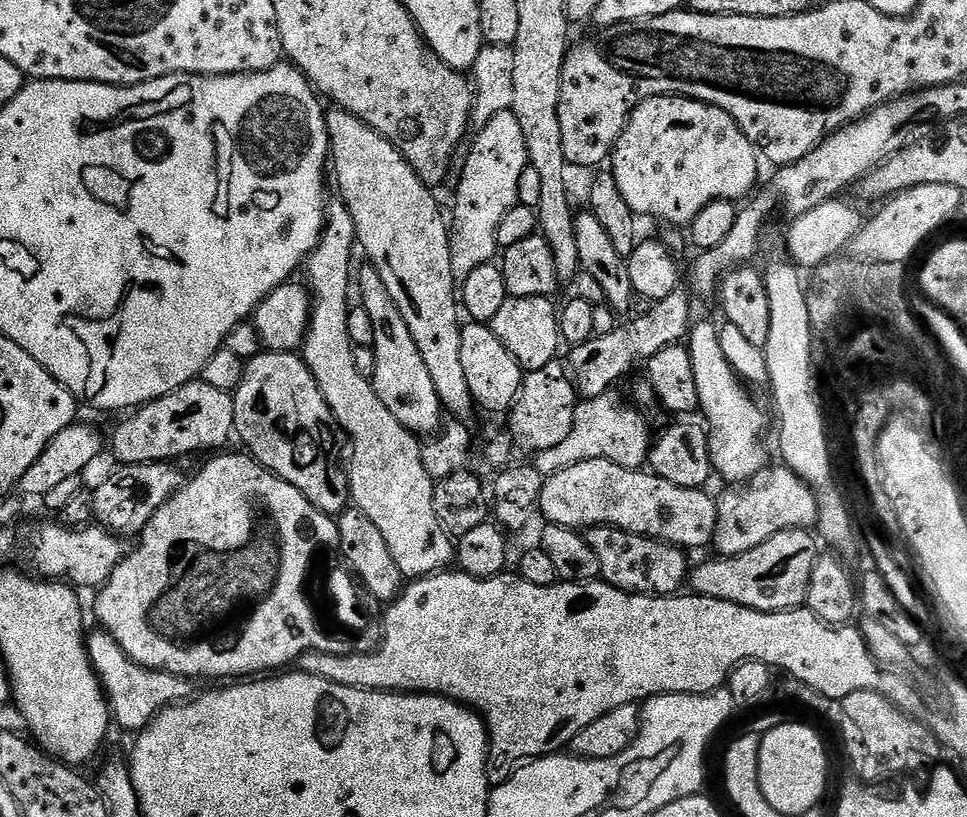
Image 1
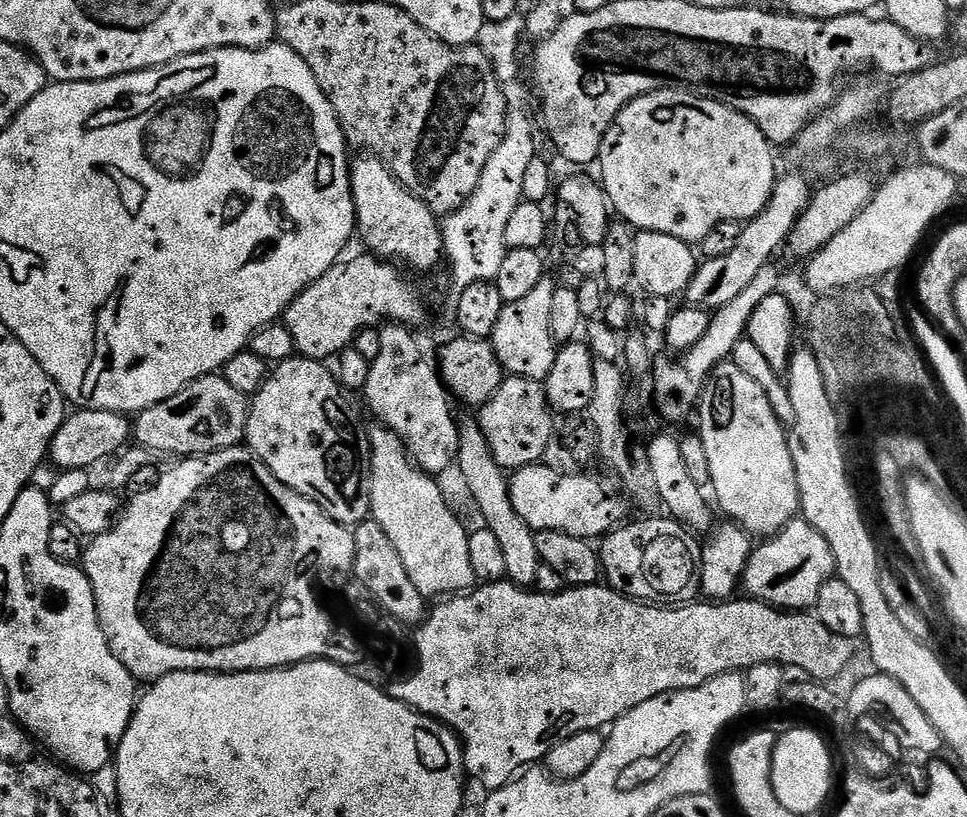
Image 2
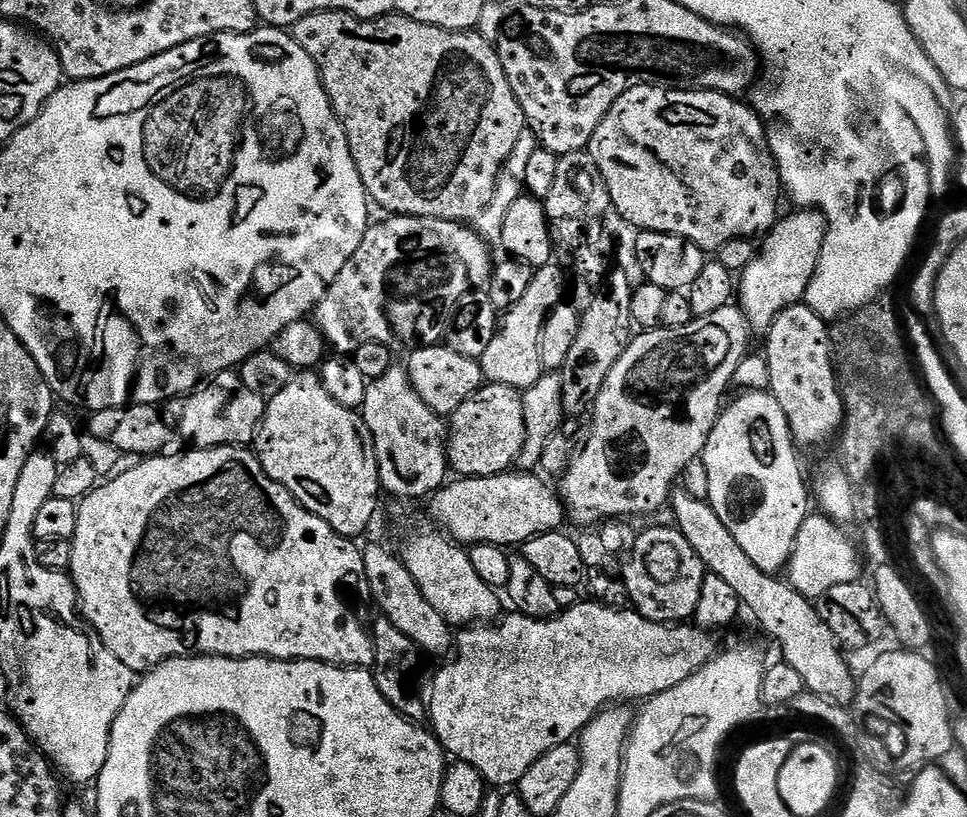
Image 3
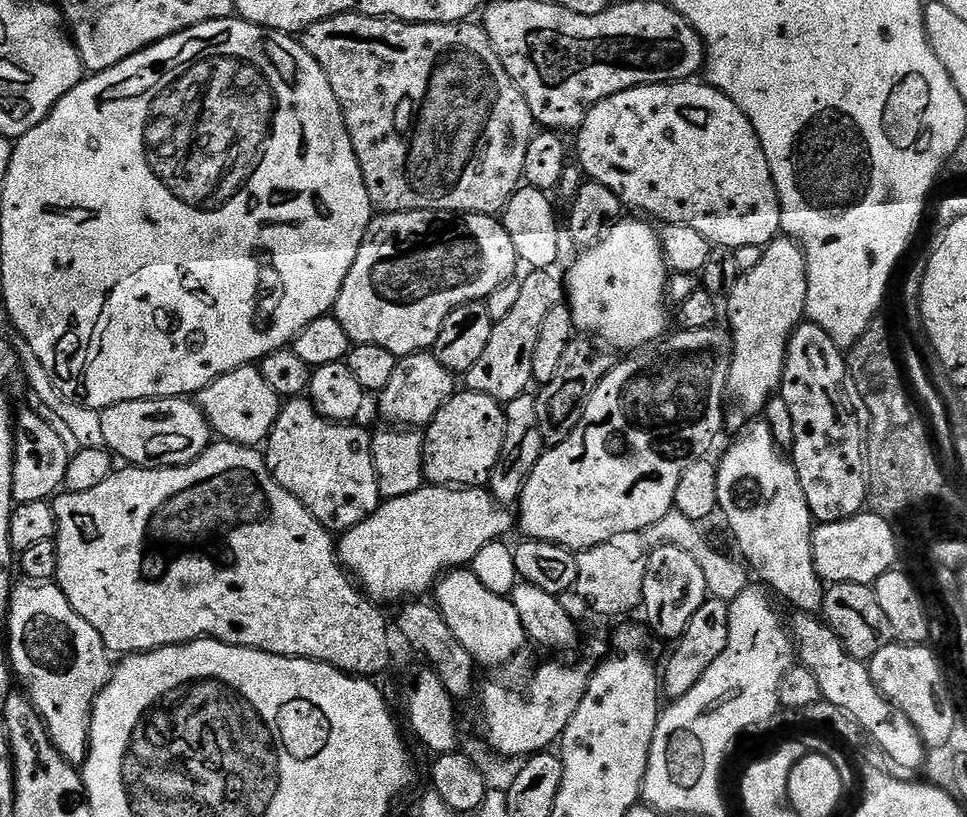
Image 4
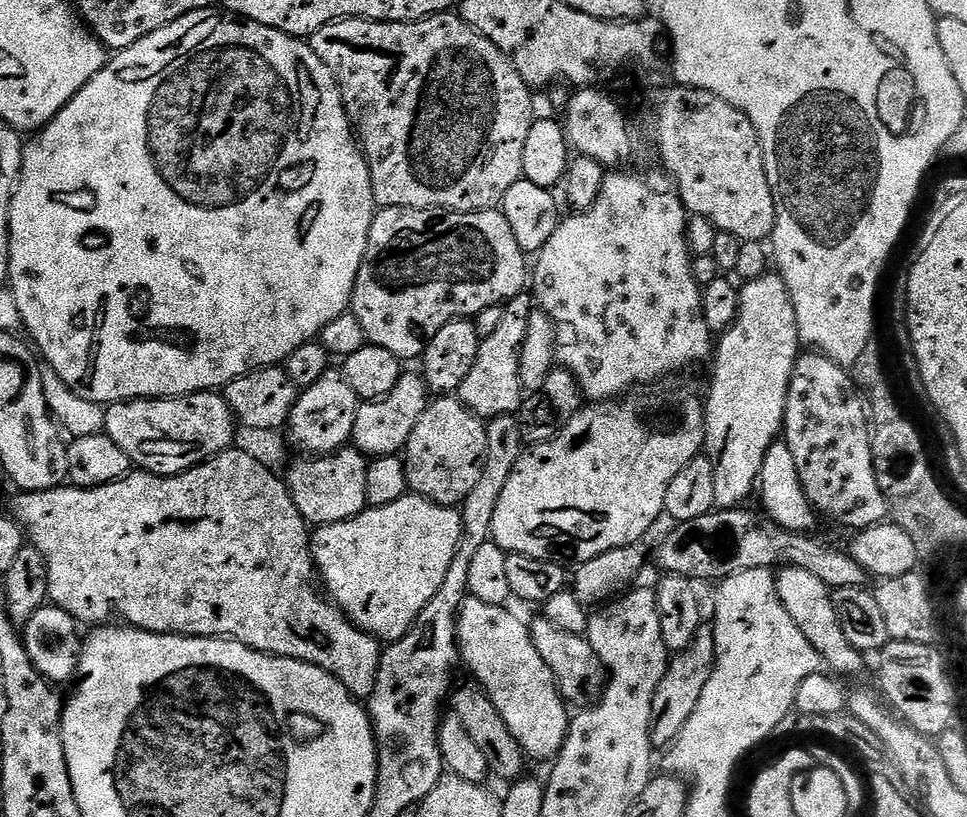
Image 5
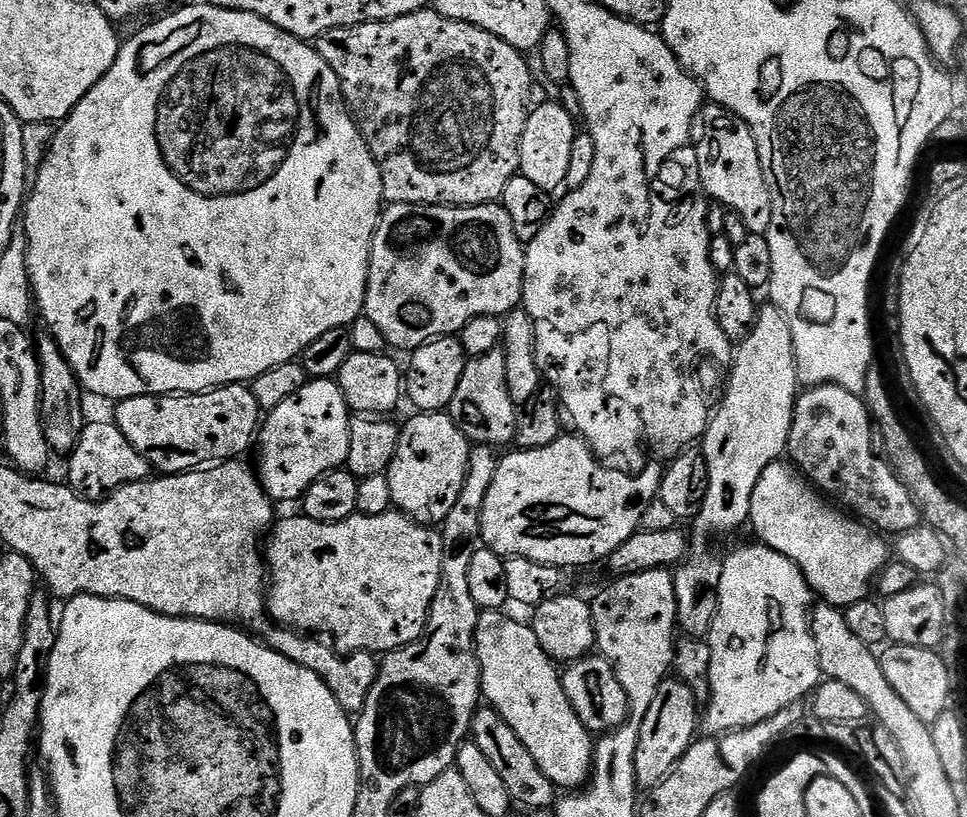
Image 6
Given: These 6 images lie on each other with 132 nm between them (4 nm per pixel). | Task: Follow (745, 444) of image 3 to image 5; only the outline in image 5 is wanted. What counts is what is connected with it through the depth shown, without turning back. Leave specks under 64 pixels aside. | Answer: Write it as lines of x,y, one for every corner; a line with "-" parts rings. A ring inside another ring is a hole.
781,567
776,576
776,589
778,598
786,606
786,614
794,618
794,626
802,630
806,642
814,646
821,661
828,664
837,677
856,676
864,668
865,653
859,652
854,646
850,646
850,638
846,638
842,630
842,622
838,622
838,610
834,610
832,601
833,589
826,586
826,582
821,582
810,574
810,570
805,568

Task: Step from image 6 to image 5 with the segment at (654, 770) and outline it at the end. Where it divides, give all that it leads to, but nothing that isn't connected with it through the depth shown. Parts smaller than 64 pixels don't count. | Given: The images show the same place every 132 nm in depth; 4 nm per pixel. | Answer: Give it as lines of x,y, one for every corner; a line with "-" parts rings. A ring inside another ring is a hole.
704,622
694,634
694,642
691,646
675,653
669,659
666,674
662,678
662,682
658,682
658,690
654,690
653,749
667,749
672,739
678,734
678,730
682,730
682,726
686,726
686,718
690,718
690,714
694,714
694,706
698,706
698,698
702,698
702,690
706,690
706,682
710,682
710,674
715,664
714,630
711,623

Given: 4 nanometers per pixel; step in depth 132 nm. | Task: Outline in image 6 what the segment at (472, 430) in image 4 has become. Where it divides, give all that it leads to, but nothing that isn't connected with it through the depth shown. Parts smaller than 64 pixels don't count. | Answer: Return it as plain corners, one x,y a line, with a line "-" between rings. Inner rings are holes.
447,411
412,414
412,417
400,428
398,450
386,473
390,482
390,498
395,511
403,512
405,516
409,516
418,524
443,525
446,514
450,514
454,502
458,502
458,494
462,494
462,486
466,482
468,473
469,447
470,442
464,437
462,430
458,430
458,426

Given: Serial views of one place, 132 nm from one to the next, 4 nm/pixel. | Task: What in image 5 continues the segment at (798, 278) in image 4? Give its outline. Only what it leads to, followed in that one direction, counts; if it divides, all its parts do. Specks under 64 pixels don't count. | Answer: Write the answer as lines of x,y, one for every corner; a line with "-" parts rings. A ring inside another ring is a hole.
769,274
757,280
747,281
740,288
738,318
734,326
730,326
730,330
723,333
719,340
714,348
716,369
712,372
712,393
706,396
704,405
703,451
714,464
716,508
735,508
743,505
744,499
751,492
753,494
767,451
781,435
794,362
802,352
794,306
784,279
778,274

